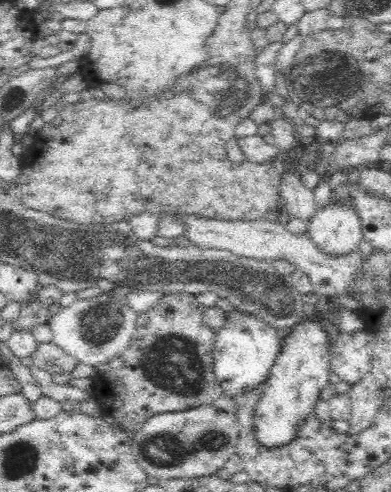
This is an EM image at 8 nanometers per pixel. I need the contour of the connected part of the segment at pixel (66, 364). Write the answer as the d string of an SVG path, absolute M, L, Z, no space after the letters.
M52 341L37 343L36 350L30 355L32 364L48 371L52 376L72 371L78 363Z

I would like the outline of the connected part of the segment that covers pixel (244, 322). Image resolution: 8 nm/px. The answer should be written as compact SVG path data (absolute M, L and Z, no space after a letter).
M236 309L226 313L222 326L214 331L214 374L224 389L224 395L243 393L263 383L279 353L283 333L266 319L248 313L240 314Z

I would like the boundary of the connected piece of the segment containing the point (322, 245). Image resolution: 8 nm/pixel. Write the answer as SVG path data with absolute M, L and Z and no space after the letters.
M338 200L330 206L318 209L316 215L307 226L307 234L316 247L330 255L345 255L347 252L359 250L358 245L364 239L362 218L351 200Z

